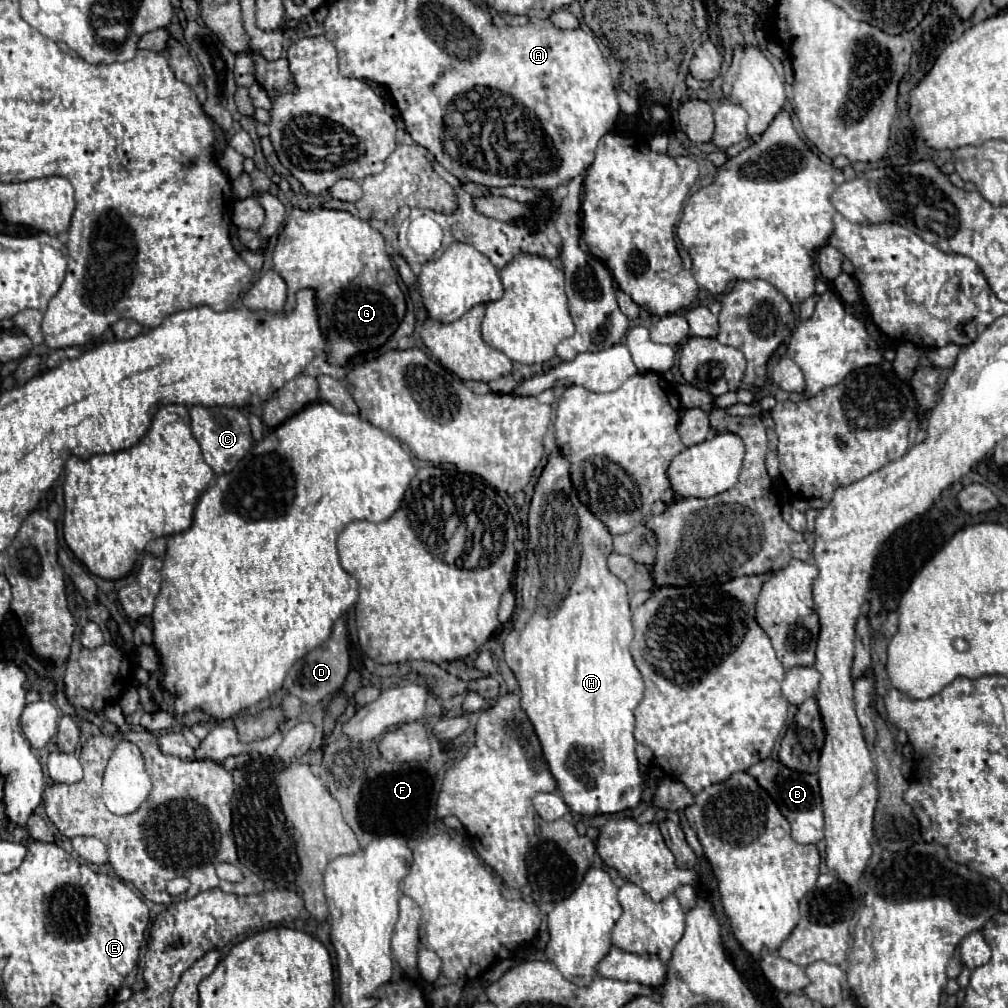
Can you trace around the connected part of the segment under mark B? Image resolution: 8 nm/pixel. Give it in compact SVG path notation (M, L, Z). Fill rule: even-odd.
M777 759L759 761L749 769L749 773L759 781L759 785L769 791L781 813L791 823L791 837L801 845L815 845L823 839L823 807L819 797L819 783L815 775L797 773L781 765Z

